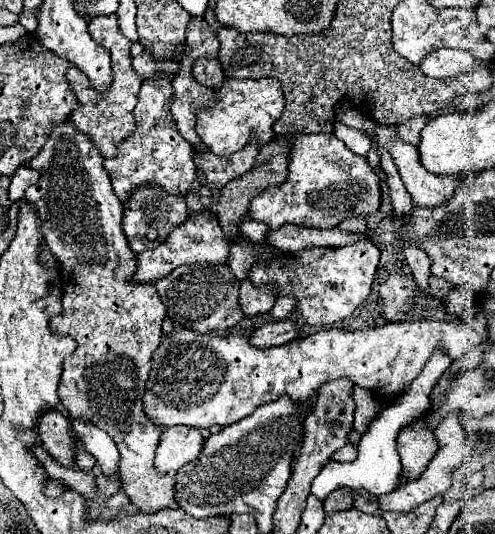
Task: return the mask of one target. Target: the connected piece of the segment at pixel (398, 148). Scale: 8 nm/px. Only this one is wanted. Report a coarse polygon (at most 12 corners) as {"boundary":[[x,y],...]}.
{"boundary":[[375,123],[375,138],[395,157],[417,207],[441,207],[461,175],[435,175],[395,126]]}

